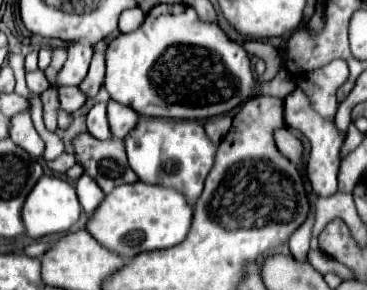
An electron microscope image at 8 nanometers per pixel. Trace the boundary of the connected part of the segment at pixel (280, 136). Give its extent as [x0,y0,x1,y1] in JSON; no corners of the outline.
[275,128,301,168]

